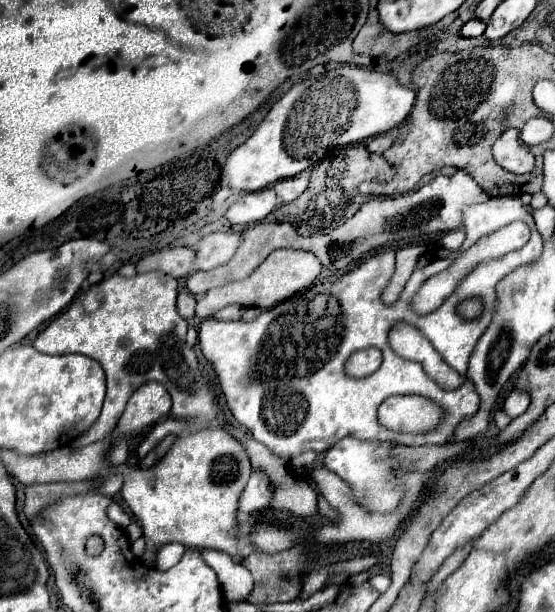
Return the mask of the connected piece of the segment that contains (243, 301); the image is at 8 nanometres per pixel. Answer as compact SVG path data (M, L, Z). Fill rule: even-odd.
M281 248L271 252L263 264L259 264L245 280L235 280L219 288L211 288L197 300L197 316L199 318L211 318L217 310L229 306L229 304L239 304L245 308L271 308L285 298L309 288L313 280L321 272L321 262L315 258L311 252L303 250L291 250L291 248Z

